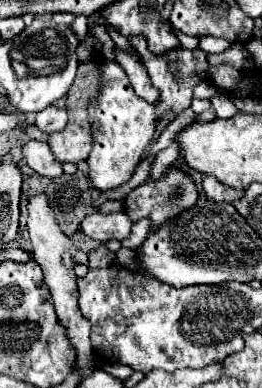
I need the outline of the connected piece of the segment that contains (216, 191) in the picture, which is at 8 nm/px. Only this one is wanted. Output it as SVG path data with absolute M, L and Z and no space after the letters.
M205 176L205 180L203 180L203 192L205 192L211 200L215 200L215 202L223 202L229 192L235 192L237 196L243 196L243 194L245 194L245 192L239 190L239 188L223 186L217 178L211 178L211 176Z

